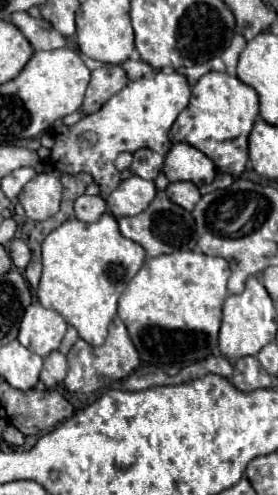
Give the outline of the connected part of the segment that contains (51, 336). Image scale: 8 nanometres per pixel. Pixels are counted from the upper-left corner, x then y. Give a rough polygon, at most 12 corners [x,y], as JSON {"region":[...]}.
{"region":[[39,301],[25,309],[17,339],[47,357],[67,323]]}

